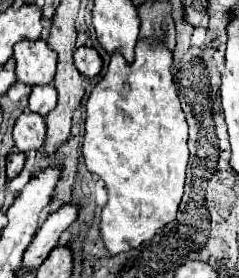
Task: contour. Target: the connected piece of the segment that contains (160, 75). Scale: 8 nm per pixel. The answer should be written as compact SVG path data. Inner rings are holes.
M138 40L134 64L126 64L120 54L112 54L106 74L94 86L86 100L86 122L82 138L82 158L88 172L96 174L106 190L108 202L100 214L100 236L110 256L138 248L142 242L154 238L156 230L176 218L178 204L184 194L184 174L188 162L188 124L176 96L172 80L172 52L164 44L150 46L148 40Z

